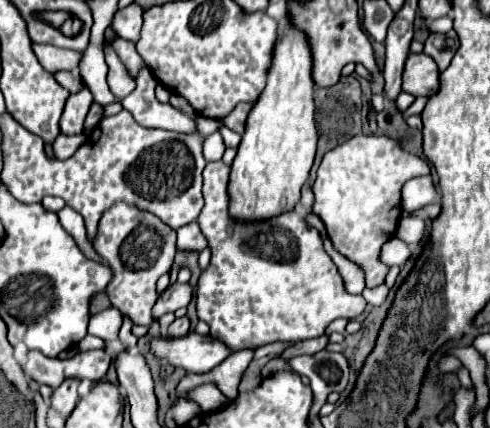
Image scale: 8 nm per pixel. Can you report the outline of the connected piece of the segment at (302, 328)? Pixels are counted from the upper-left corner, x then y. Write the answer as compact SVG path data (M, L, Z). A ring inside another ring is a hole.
M223 160L209 162L203 170L203 198L205 206L197 218L197 224L203 232L203 236L209 242L211 248L211 262L209 268L199 276L197 282L197 316L209 324L211 336L229 344L233 352L241 348L257 348L265 346L277 340L303 340L295 346L287 348L283 356L277 356L269 360L263 368L263 378L271 376L271 372L293 372L293 368L287 364L287 360L301 356L301 354L315 354L325 348L327 336L323 336L325 328L337 320L347 318L353 320L365 312L365 298L363 296L351 296L343 288L343 278L329 258L329 254L323 248L323 240L315 228L305 224L305 216L297 214L297 210L283 212L269 220L257 220L257 222L237 222L229 214L229 172L231 166L227 166Z

